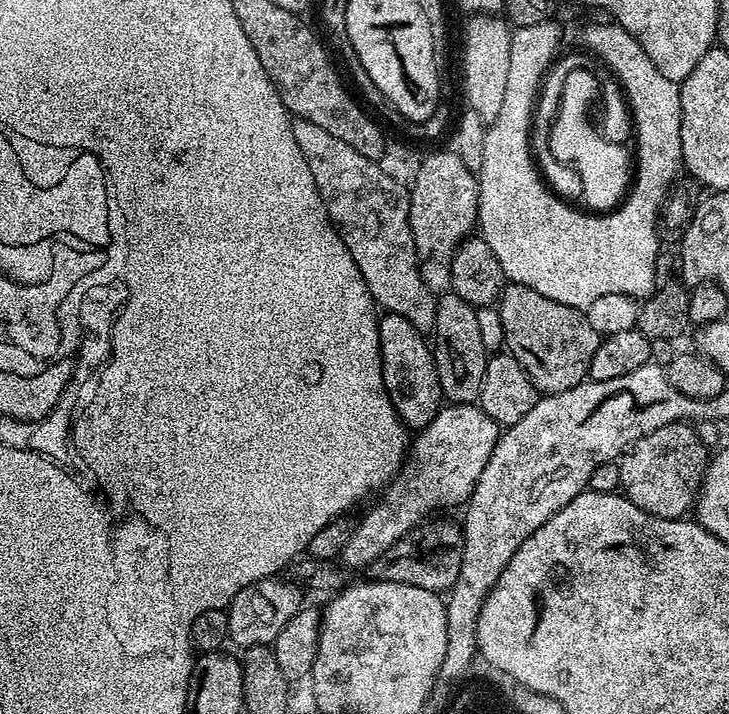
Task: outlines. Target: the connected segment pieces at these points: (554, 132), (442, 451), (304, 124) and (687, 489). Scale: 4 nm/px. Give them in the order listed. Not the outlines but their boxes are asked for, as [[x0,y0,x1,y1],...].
[[544,88,640,208],[338,404,501,570],[292,118,438,333],[619,422,710,520]]

